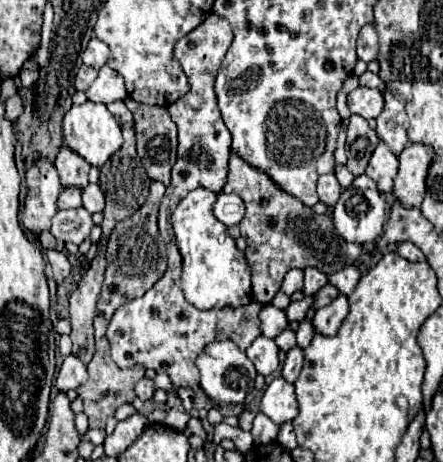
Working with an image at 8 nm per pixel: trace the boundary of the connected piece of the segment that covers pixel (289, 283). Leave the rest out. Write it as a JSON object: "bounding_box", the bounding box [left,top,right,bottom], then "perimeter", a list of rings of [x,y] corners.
{"bounding_box":[281,269,303,295],"perimeter":[[[291,269],[285,279],[283,279],[283,285],[281,285],[281,291],[285,295],[293,295],[295,291],[299,291],[303,287],[303,271],[301,269]]]}

